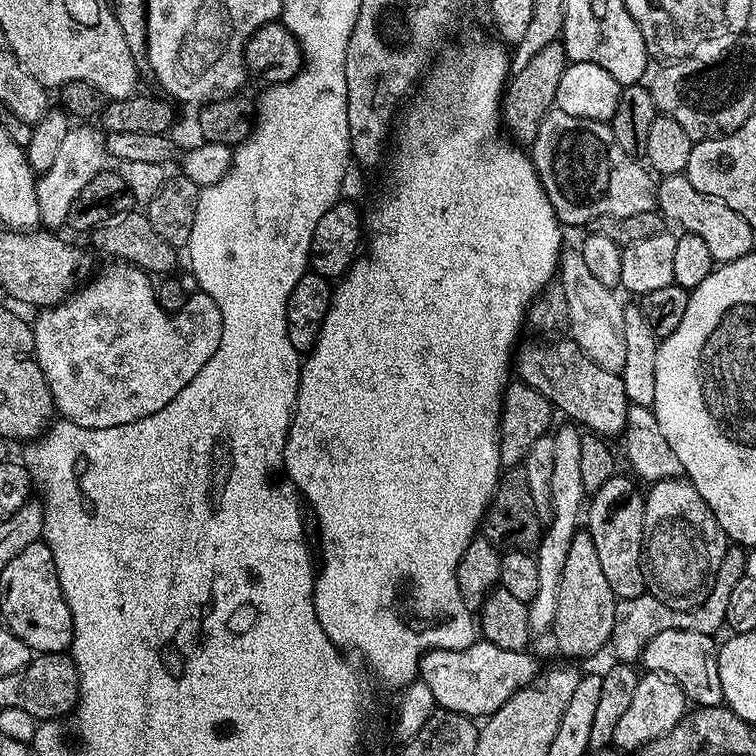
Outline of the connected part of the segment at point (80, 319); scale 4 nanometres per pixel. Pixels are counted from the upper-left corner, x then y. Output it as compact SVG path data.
M112 262L109 265L108 272L102 273L101 276L93 275L87 281L89 284L85 288L83 286L77 287L60 304L55 304L52 308L43 309L37 315L40 317L34 320L32 324L36 361L46 378L46 386L50 386L50 394L52 395L55 411L63 419L74 422L83 428L126 426L126 422L138 422L138 418L146 418L150 414L158 414L158 410L162 410L162 406L166 406L171 402L191 382L194 374L198 374L198 370L202 370L202 366L206 366L206 362L210 362L210 358L214 354L214 350L218 350L220 339L222 338L222 314L218 310L214 298L210 298L205 292L193 291L193 296L173 316L168 316L167 310L160 305L160 300L156 297L156 288L152 285L153 277L149 273L144 272L141 268L134 267L132 264L123 262Z

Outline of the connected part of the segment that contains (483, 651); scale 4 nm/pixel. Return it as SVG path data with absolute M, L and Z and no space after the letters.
M483 638L466 644L462 650L431 648L420 657L418 680L439 707L463 716L487 718L537 676L536 660L530 653L502 650L502 646L494 646Z

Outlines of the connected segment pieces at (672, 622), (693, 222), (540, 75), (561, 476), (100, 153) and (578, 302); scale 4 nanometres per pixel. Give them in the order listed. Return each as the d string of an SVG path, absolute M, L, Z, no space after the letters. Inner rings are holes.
M729 547L726 558L722 558L722 566L718 566L716 583L712 585L710 594L700 605L692 608L689 612L666 606L657 596L647 594L619 601L614 614L614 630L610 641L611 651L616 651L615 659L620 662L639 661L643 657L648 643L654 638L658 638L658 634L662 634L662 630L690 630L712 636L719 628L723 629L726 605L730 603L730 593L733 592L738 578L742 578L746 574L744 555L746 552L743 547Z
M687 175L665 176L659 181L656 193L658 211L665 221L681 224L681 229L690 234L698 234L702 242L710 249L713 261L717 265L729 264L753 251L752 236L754 229L742 214L730 210L721 200L710 198L694 186L690 186Z
M557 42L550 46L542 46L542 50L538 50L538 54L534 54L534 58L530 58L530 62L526 62L526 66L511 77L502 101L502 124L507 135L517 145L531 145L538 134L542 118L546 118L546 114L552 111L555 105L558 82L562 82L562 74L569 63L563 43Z
M564 422L554 435L554 474L550 480L550 498L552 515L547 517L540 544L536 547L535 557L538 562L538 594L534 594L528 605L530 630L533 634L551 633L554 614L558 610L558 586L562 582L562 566L566 566L566 554L570 554L570 542L582 524L582 513L586 508L586 493L581 475L581 437L582 432L575 423Z
M69 127L66 138L62 138L62 146L58 146L58 154L54 154L54 163L50 170L39 173L36 181L38 194L38 210L40 224L48 230L63 229L68 222L70 206L78 194L82 194L82 186L87 186L99 172L105 171L106 136L99 127Z
M578 250L561 251L558 282L566 290L566 306L570 310L570 339L603 369L619 373L626 366L626 333L622 326L624 304L607 284L598 282L586 266L586 258Z

